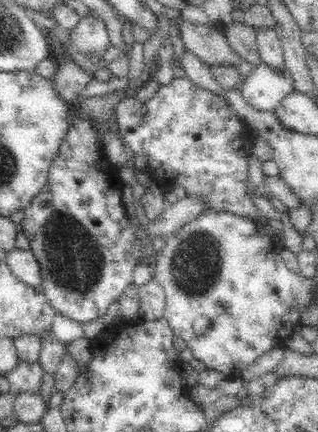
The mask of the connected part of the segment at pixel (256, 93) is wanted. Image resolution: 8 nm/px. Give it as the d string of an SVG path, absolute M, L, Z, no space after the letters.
M263 61L254 65L250 74L243 78L240 93L246 103L255 110L273 111L280 101L295 92L295 78L284 67L279 71Z

